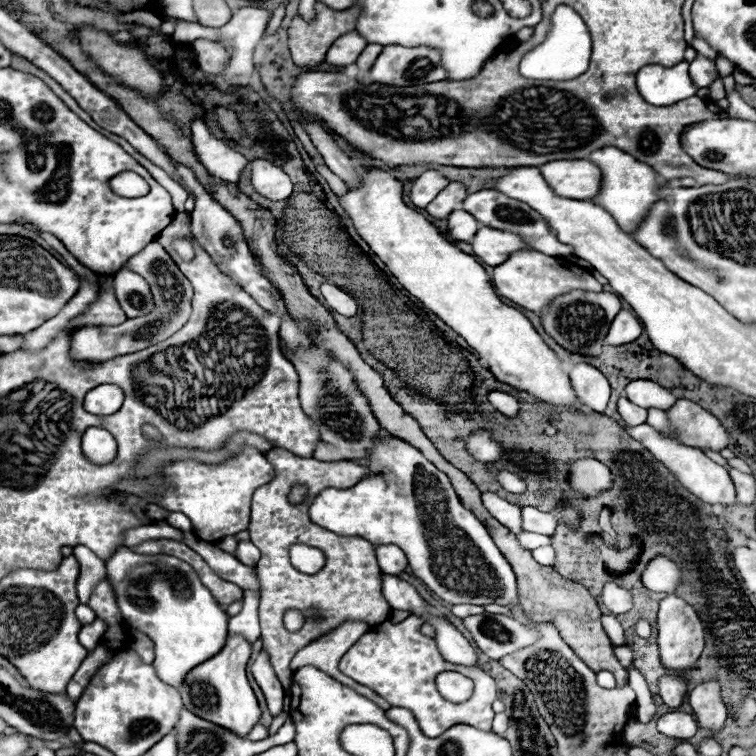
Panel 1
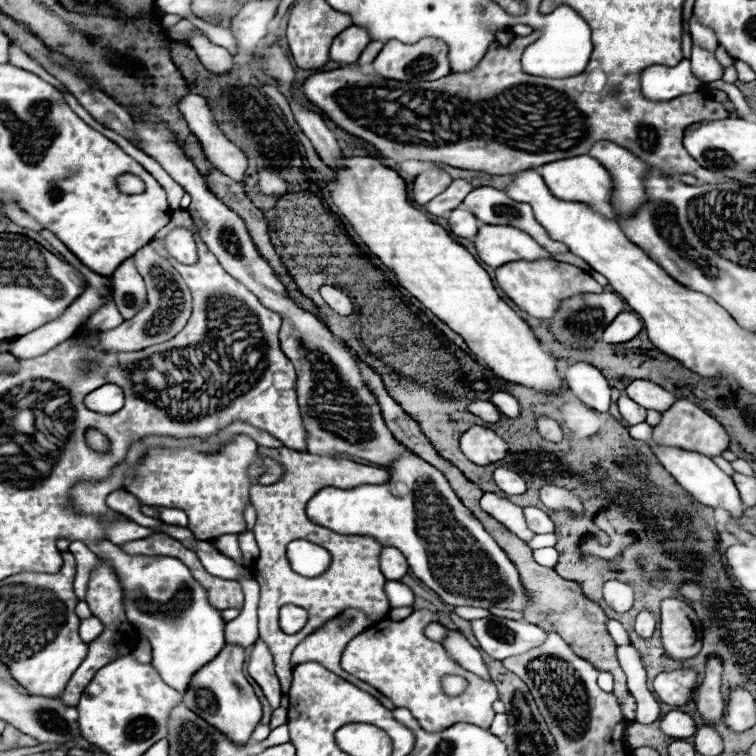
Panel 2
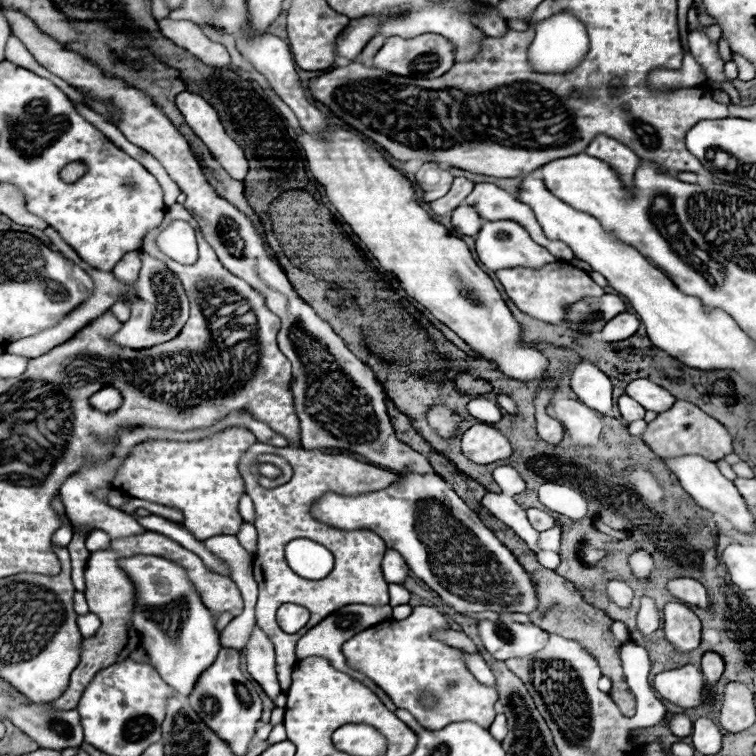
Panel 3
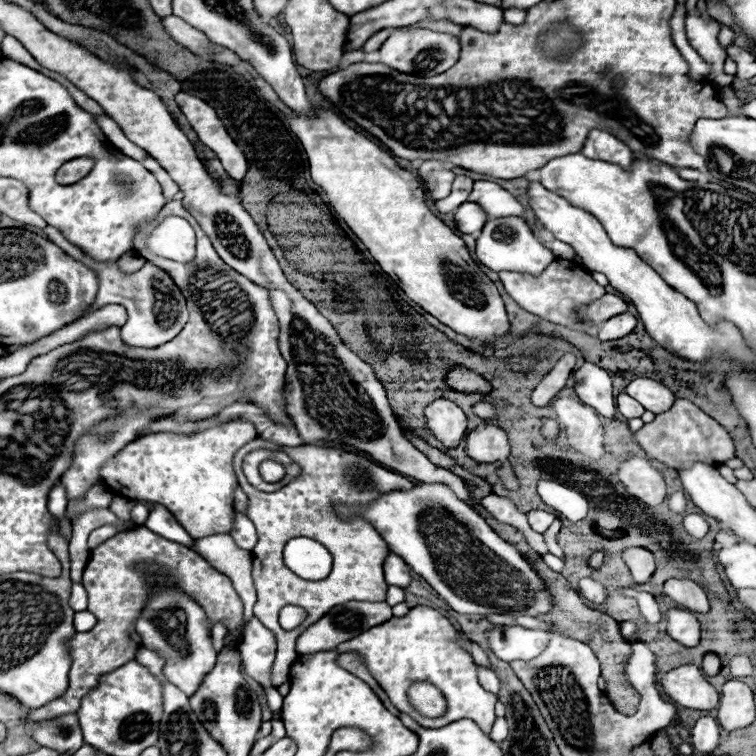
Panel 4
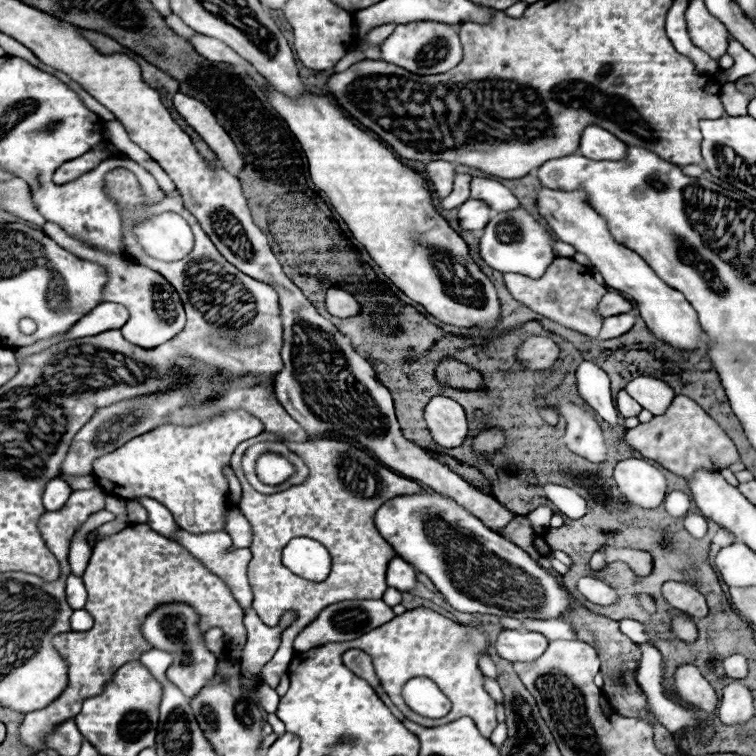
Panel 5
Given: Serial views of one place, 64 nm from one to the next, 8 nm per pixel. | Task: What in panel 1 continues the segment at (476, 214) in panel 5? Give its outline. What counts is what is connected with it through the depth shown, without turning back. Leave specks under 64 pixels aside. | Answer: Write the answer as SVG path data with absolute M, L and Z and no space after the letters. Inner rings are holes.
M454 210L448 216L448 234L454 240L470 242L470 240L474 240L474 232L478 232L478 228L480 228L480 224L476 222L476 218L464 210Z

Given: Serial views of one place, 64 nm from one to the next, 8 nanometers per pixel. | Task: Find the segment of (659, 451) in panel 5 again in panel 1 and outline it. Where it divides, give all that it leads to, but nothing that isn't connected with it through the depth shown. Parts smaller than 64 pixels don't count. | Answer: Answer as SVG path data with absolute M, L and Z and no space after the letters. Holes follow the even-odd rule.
M678 400L670 410L666 410L672 432L660 432L664 438L676 440L684 446L698 450L720 452L728 446L728 434L716 416L700 408L690 400Z

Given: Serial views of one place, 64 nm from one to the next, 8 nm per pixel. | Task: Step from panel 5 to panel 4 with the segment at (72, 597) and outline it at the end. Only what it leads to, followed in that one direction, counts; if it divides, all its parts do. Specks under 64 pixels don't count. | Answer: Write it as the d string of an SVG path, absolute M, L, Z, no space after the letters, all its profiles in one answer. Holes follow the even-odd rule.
M72 582L72 592L70 592L70 606L78 612L82 612L82 610L86 610L86 590L84 590L84 586L82 584L78 584L78 582Z

